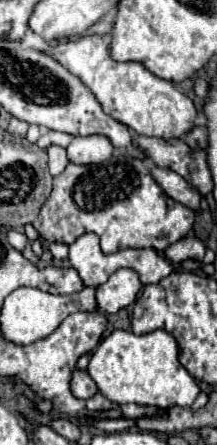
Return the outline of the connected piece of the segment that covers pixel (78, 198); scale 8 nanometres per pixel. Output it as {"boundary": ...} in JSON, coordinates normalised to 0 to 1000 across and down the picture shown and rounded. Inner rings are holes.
{"boundary":[[[525,335],[525,348],[461,371],[341,371],[313,366],[304,380],[249,398],[240,434],[184,470],[184,483],[147,501],[184,533],[221,546],[323,551],[396,519],[433,519],[470,542],[461,555],[479,569],[535,569],[553,560],[654,560],[691,555],[756,564],[774,551],[857,533],[894,506],[894,474],[802,447],[783,447],[682,384],[682,366],[627,353],[590,353],[581,335]]]}

